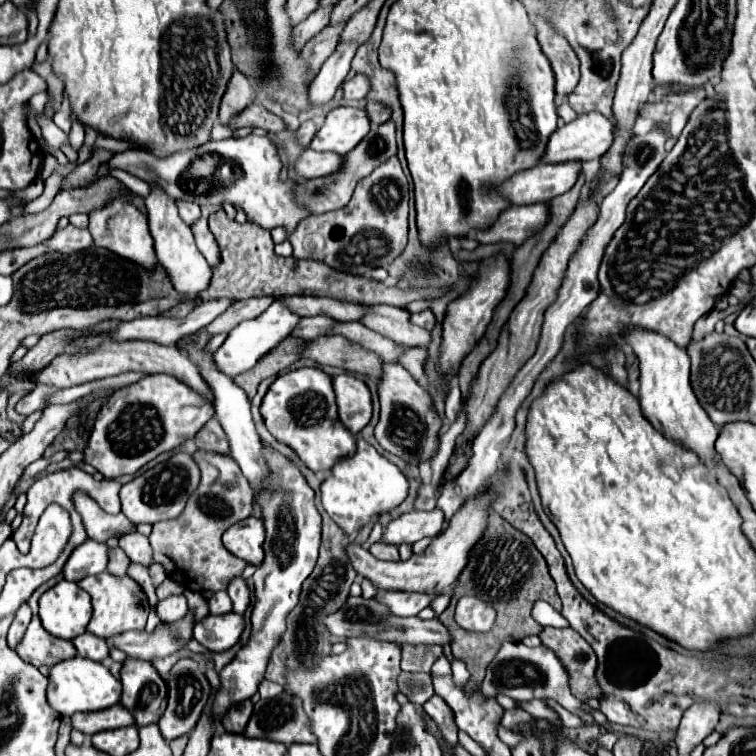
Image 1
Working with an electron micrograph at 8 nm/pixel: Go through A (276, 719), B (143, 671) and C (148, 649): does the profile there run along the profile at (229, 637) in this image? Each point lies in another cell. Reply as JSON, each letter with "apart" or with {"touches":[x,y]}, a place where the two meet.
{"A":"apart","B":"apart","C":{"touches":[193,630]}}

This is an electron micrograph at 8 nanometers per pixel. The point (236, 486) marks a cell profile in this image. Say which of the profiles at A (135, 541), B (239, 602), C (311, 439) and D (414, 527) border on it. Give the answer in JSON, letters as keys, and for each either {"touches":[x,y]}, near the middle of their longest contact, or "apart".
{"A":{"touches":[152,549]},"B":{"touches":[231,579]},"C":"apart","D":"apart"}

